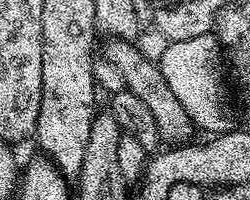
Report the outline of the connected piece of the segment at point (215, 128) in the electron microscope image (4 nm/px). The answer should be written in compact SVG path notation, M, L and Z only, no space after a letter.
M216 35L187 38L187 42L169 42L159 63L167 86L171 86L171 94L179 98L183 110L187 110L198 129L206 128L212 134L220 134L234 127L232 118L225 113L226 69L223 67L223 49Z

